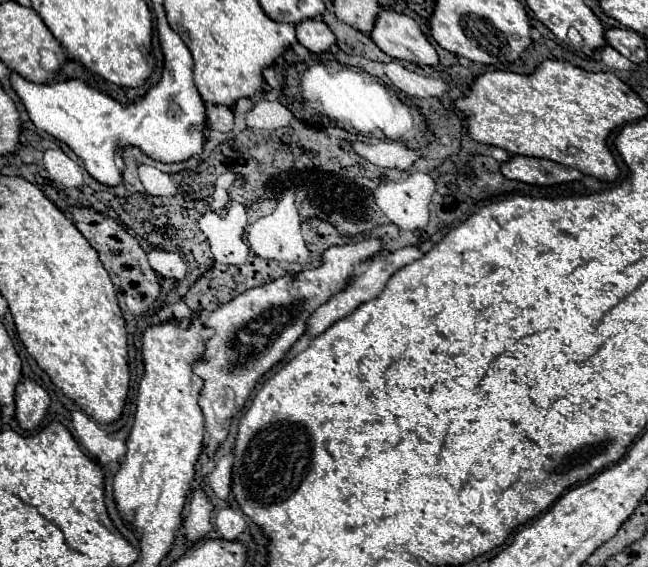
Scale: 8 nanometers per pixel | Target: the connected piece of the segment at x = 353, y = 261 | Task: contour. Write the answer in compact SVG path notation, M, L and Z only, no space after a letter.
M364 239L356 245L330 247L322 255L322 267L308 269L308 271L302 271L296 275L286 275L286 277L276 279L272 283L266 283L262 287L252 287L252 289L244 291L242 295L238 295L236 299L232 299L230 303L220 305L216 311L212 311L208 315L204 315L204 313L200 315L200 323L206 329L210 329L210 337L206 341L206 349L204 349L202 357L192 363L192 371L196 375L200 375L200 379L204 381L202 391L200 391L202 395L198 397L198 405L202 407L202 413L204 413L204 431L206 431L204 453L208 457L214 457L218 445L226 439L232 419L242 411L256 381L270 367L274 367L284 357L284 353L300 339L300 335L304 333L304 327L306 327L306 319L310 317L310 311L318 309L322 303L326 303L326 299L330 299L332 295L342 291L342 287L346 287L348 277L352 275L352 267L364 263L366 259L376 255L378 251L380 251L378 239Z

